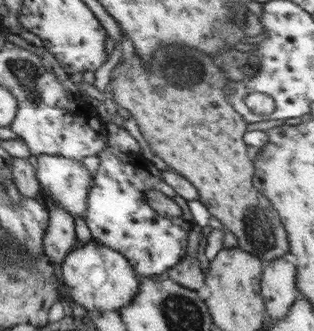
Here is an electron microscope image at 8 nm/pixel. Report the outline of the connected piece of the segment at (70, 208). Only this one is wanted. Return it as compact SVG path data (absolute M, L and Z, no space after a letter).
M40 154L35 158L42 200L61 205L74 220L83 217L94 178L82 162L61 156Z

